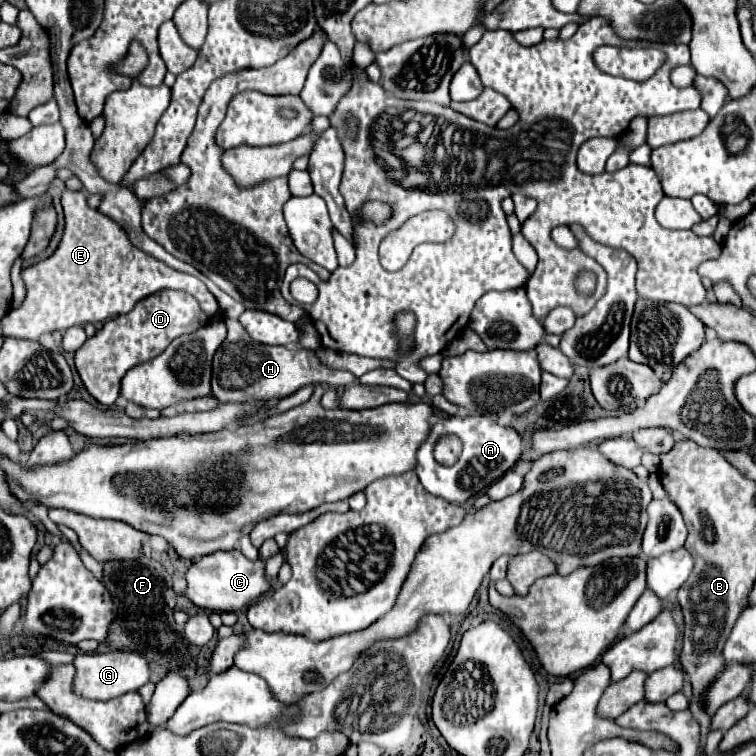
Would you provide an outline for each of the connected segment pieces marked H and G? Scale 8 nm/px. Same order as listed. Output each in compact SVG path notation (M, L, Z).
M227 320L227 338L213 358L211 394L219 404L227 402L267 402L291 396L307 384L327 384L335 390L355 384L355 376L345 370L325 368L311 350L287 350L285 346L263 346L249 342L249 334L235 320Z
M115 650L107 654L77 654L75 656L75 690L77 694L93 700L111 700L125 692L139 690L143 684L149 682L151 676L151 664L141 656L127 650Z

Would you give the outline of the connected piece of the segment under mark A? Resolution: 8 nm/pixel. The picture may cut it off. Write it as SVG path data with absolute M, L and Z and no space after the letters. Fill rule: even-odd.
M451 416L433 424L433 434L429 434L429 442L425 442L425 446L421 446L421 450L417 452L419 466L415 472L429 494L445 498L451 504L463 506L479 492L485 492L497 478L501 478L517 462L521 450L523 450L521 436L513 428L499 426L495 420L485 416L471 416L471 418ZM447 434L455 434L463 442L463 452L453 466L441 466L433 458L435 444L439 442L439 438Z

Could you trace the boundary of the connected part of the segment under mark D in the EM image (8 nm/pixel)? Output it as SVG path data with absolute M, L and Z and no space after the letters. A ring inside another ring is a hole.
M161 290L137 302L129 314L107 320L93 338L87 338L87 342L75 352L75 368L89 394L103 406L113 406L119 396L121 378L129 368L159 356L175 338L199 330L201 324L207 324L207 316L191 294Z

